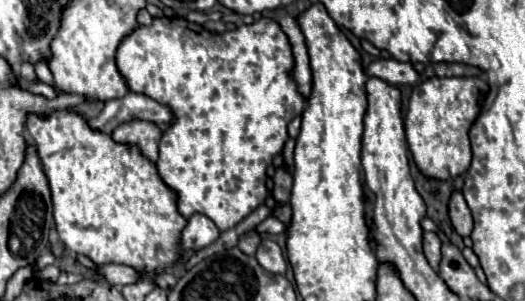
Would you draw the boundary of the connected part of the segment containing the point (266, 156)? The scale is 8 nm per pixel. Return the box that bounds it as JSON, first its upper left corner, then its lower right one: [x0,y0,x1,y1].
[117,17,305,231]

